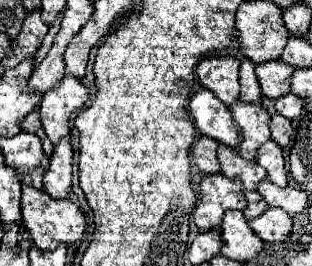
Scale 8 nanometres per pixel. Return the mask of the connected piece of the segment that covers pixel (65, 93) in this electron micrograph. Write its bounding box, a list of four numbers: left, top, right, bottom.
[39,76,89,144]

